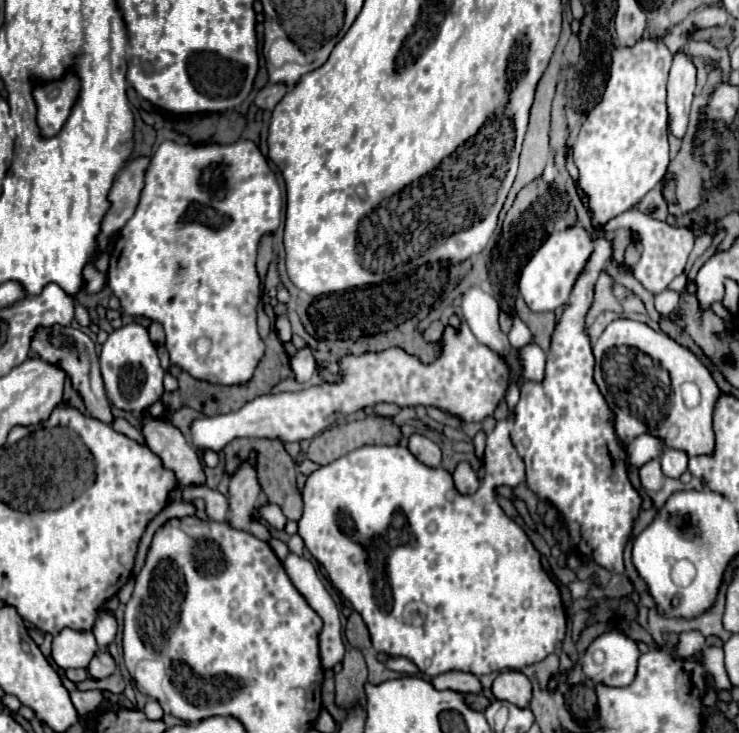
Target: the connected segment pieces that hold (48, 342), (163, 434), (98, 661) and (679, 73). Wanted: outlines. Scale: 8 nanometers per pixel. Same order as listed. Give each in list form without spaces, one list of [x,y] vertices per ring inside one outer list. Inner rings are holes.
[[[52,326],[52,330],[40,330],[40,334],[36,334],[36,338],[32,340],[32,350],[48,364],[54,364],[56,368],[62,368],[66,372],[66,376],[72,382],[72,388],[82,396],[88,416],[92,416],[100,422],[106,422],[106,424],[114,422],[108,396],[104,396],[104,382],[100,376],[100,366],[98,366],[94,342],[80,328]]]
[[[144,418],[142,434],[146,438],[146,446],[160,456],[164,468],[172,470],[180,486],[200,486],[206,484],[204,468],[182,432],[174,428],[166,420]]]
[[[108,650],[96,652],[96,656],[92,658],[92,662],[90,662],[90,666],[88,666],[88,674],[90,674],[92,678],[108,678],[108,676],[112,676],[114,672],[116,672],[116,662],[114,662],[114,658],[110,656],[110,652],[108,652]]]
[[[676,54],[670,80],[668,80],[668,132],[674,138],[684,138],[688,120],[690,120],[690,104],[696,88],[696,68],[686,54]]]

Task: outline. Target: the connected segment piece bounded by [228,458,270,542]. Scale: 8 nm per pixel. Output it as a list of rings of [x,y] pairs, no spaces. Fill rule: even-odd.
[[[248,458],[248,462],[244,462],[244,466],[240,466],[240,470],[230,480],[230,526],[246,530],[266,542],[270,540],[270,532],[264,524],[254,518],[258,494],[260,486],[256,482],[256,468],[252,466],[252,458]]]

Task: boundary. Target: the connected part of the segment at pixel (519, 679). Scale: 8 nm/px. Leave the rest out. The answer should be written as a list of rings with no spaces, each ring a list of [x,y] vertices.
[[[506,670],[496,676],[492,684],[492,694],[498,700],[506,700],[518,708],[526,708],[532,700],[532,684],[522,672]]]

